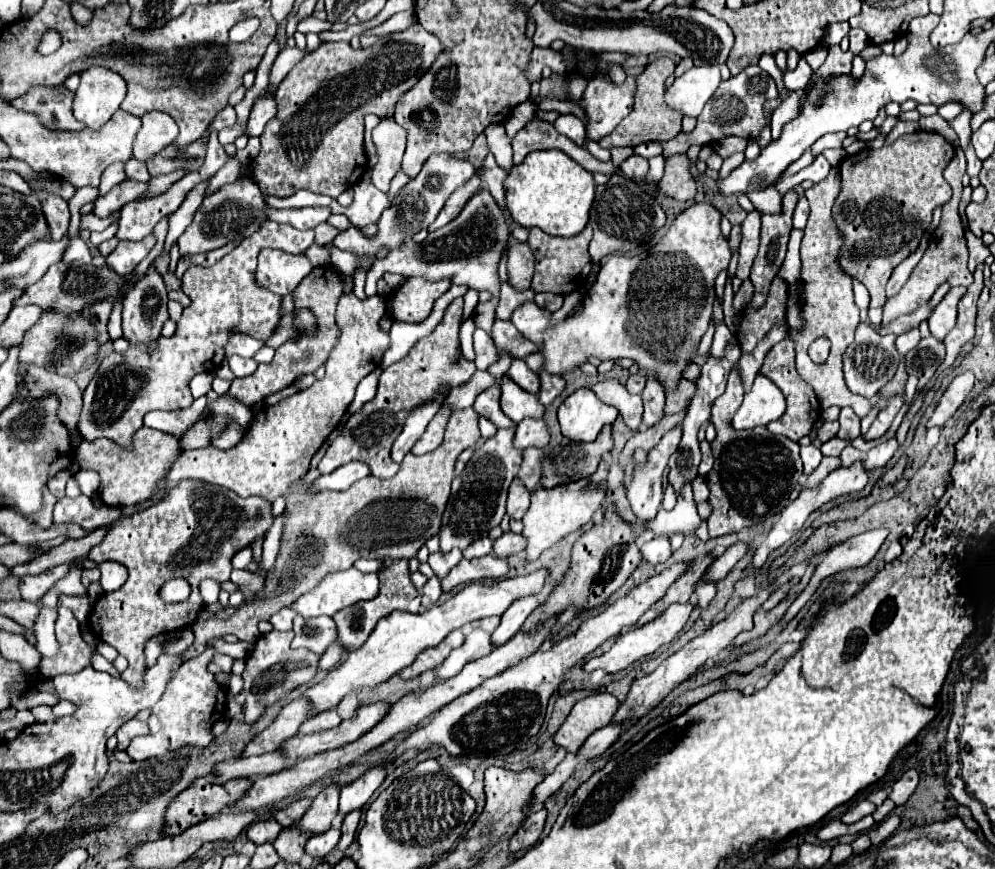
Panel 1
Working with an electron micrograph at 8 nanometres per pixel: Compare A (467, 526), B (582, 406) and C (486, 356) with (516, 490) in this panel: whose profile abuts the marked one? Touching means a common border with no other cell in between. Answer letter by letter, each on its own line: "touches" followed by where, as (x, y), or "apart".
A: touches (507, 495)
B: apart
C: apart

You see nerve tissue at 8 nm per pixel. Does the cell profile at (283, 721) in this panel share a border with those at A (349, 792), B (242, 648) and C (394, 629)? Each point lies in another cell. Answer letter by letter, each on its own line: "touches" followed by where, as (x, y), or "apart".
A: apart
B: apart
C: touches (311, 703)

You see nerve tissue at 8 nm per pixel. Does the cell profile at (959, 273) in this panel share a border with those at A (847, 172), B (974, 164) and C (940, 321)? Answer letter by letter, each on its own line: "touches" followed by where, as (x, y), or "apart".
A: touches (946, 180)
B: touches (965, 160)
C: touches (958, 286)

